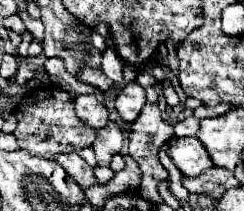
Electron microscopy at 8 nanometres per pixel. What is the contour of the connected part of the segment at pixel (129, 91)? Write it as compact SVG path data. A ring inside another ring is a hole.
M136 81L132 83L124 83L122 89L118 91L118 99L116 99L116 111L120 113L120 117L124 121L134 121L142 107L146 103L146 95L144 95L144 87L138 85Z

